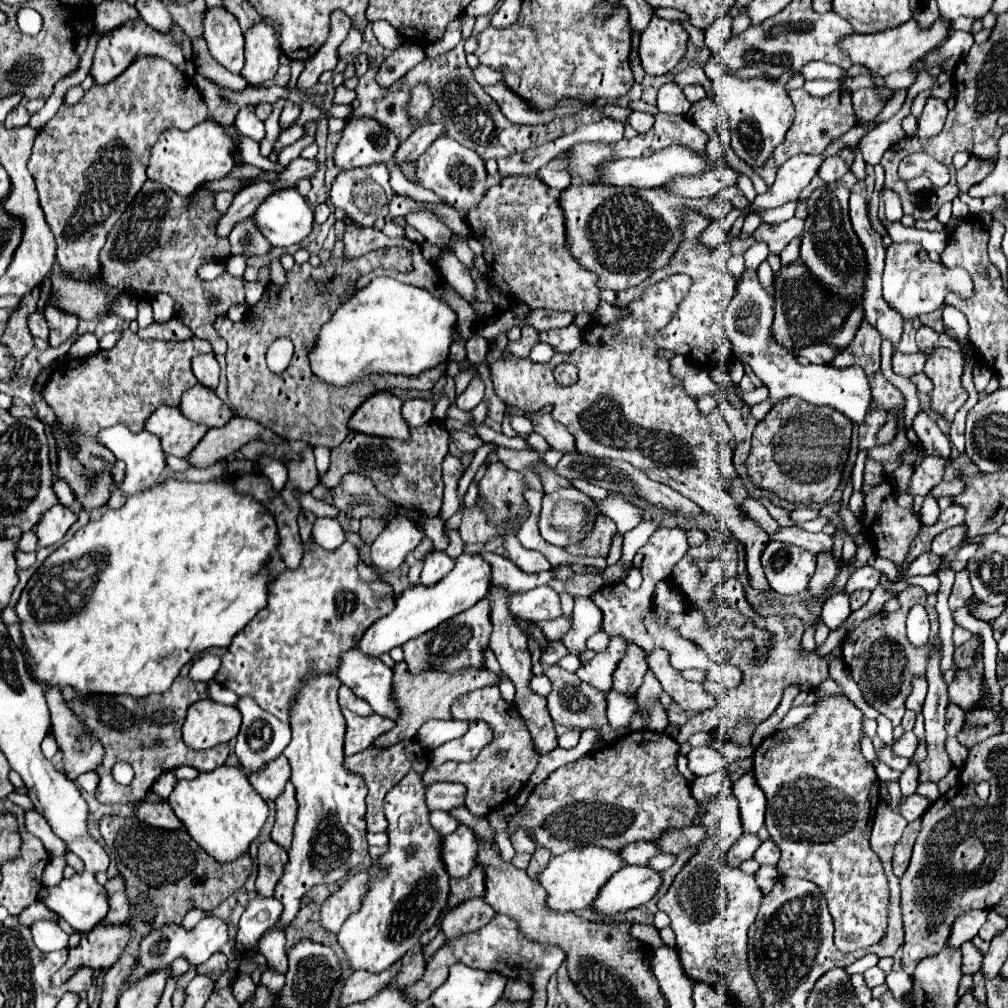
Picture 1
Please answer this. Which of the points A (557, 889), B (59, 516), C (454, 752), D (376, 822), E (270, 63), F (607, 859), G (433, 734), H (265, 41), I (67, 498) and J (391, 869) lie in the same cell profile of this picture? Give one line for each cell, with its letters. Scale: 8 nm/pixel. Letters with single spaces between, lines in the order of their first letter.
A F
B
C
D
E H
G
I
J

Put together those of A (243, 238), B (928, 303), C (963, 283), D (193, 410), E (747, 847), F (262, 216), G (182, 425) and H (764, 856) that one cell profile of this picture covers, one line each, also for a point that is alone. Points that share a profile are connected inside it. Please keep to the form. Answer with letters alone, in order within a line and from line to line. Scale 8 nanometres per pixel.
A
B C
D
E
F
G
H

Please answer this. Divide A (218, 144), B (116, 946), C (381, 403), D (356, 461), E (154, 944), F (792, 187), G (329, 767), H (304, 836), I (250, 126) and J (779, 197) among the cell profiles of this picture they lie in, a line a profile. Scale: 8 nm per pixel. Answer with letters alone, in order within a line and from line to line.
A
B
C
D
E
F J
G H
I

